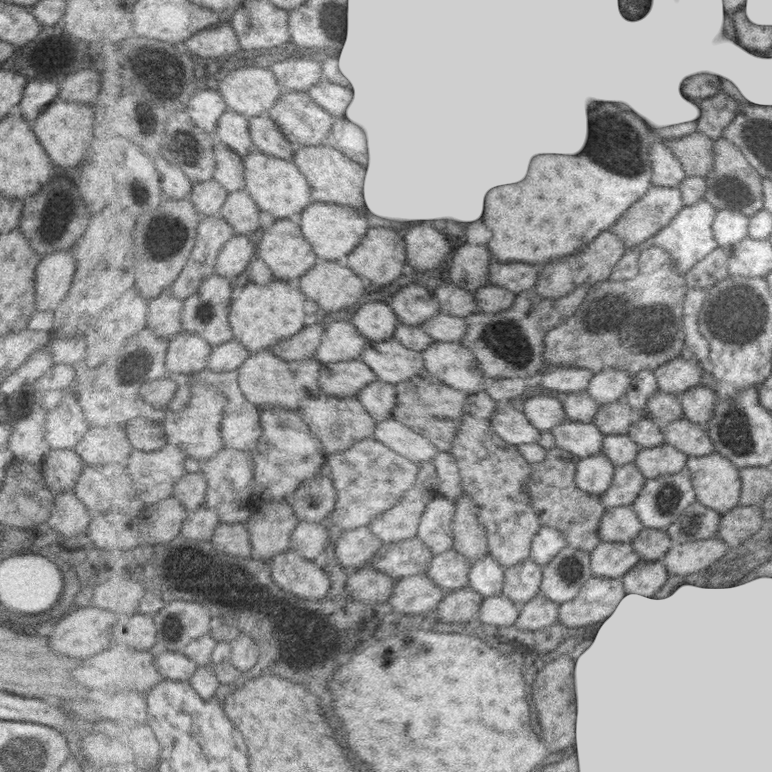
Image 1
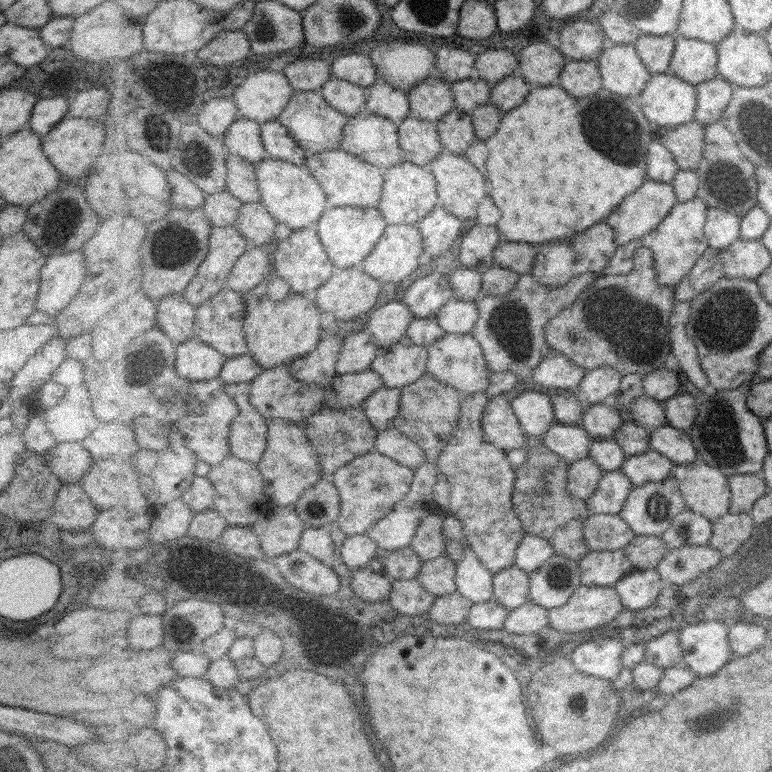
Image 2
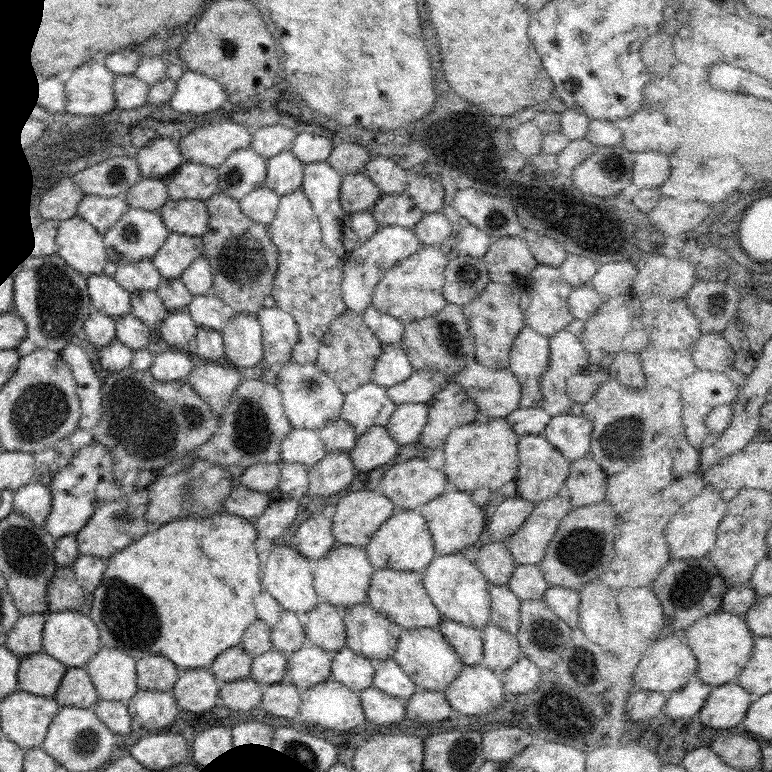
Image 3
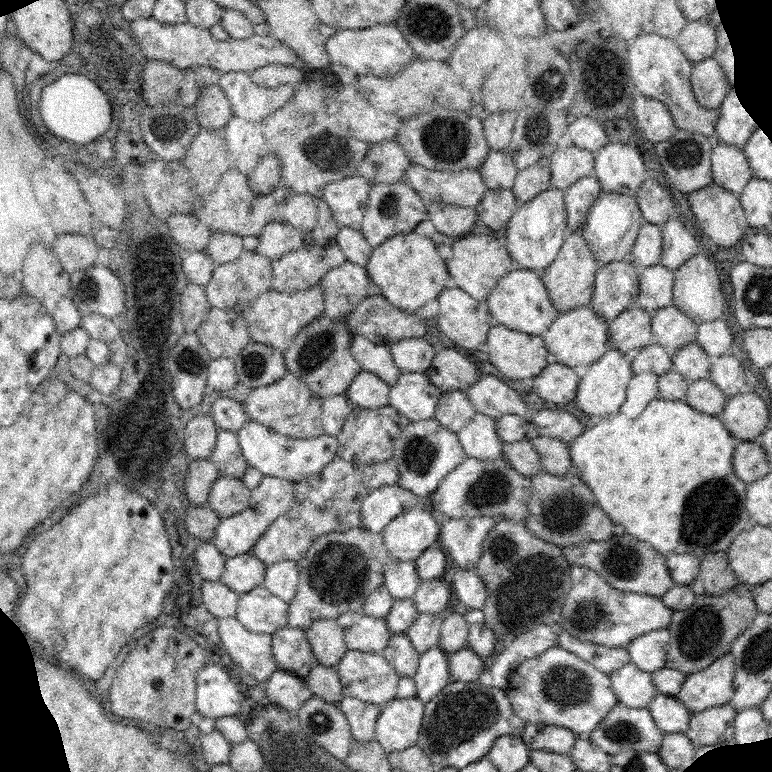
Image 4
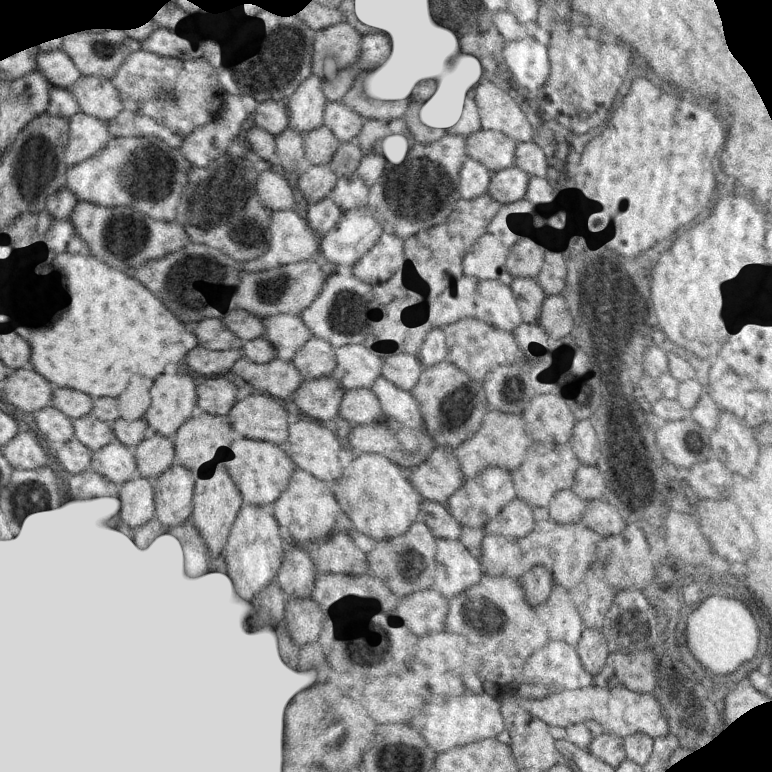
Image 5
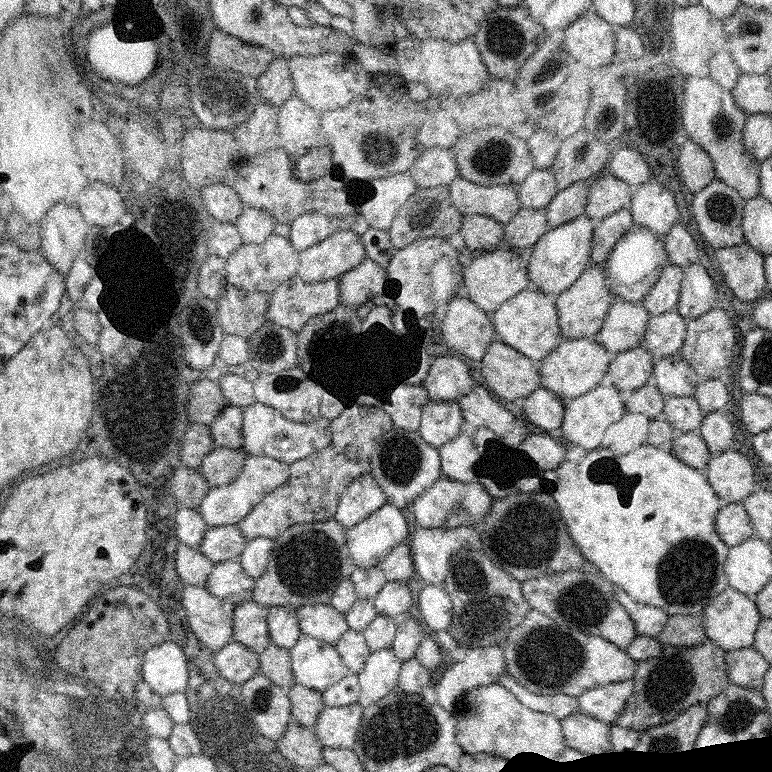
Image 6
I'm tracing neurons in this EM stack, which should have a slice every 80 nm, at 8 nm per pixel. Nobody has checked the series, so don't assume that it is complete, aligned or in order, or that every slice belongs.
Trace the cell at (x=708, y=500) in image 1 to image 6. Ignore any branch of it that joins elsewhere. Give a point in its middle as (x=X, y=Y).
(x=337, y=727)

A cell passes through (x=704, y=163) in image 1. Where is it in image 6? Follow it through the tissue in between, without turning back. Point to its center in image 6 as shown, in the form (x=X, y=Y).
(x=684, y=632)

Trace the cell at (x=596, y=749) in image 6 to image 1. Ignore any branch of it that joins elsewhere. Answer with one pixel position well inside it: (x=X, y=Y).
(x=754, y=258)

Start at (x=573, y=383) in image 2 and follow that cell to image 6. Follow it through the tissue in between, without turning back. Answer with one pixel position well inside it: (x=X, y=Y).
(x=431, y=552)

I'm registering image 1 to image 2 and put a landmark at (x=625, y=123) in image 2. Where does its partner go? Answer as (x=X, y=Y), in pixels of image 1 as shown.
(x=628, y=133)

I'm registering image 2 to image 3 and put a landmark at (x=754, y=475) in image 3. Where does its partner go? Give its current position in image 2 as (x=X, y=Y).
(x=10, y=341)

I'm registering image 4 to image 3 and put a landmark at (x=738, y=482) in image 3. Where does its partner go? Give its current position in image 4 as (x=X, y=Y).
(x=313, y=28)

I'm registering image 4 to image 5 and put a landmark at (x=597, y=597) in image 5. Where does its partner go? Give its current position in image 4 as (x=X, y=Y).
(x=205, y=157)

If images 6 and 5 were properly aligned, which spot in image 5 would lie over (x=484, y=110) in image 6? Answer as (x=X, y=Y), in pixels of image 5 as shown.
(x=397, y=687)

